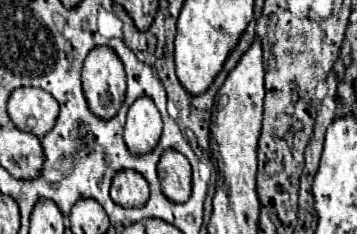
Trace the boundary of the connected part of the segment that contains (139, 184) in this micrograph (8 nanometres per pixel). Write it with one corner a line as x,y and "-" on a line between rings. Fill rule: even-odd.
119,171
111,183
111,199
121,207
143,207
149,199
149,183
135,171

